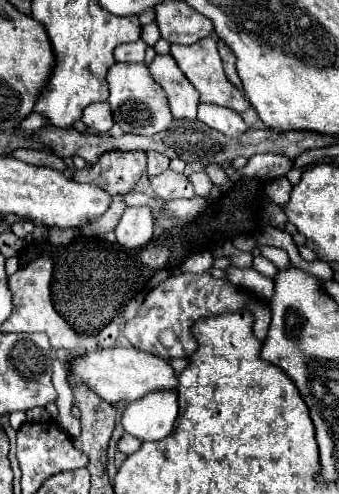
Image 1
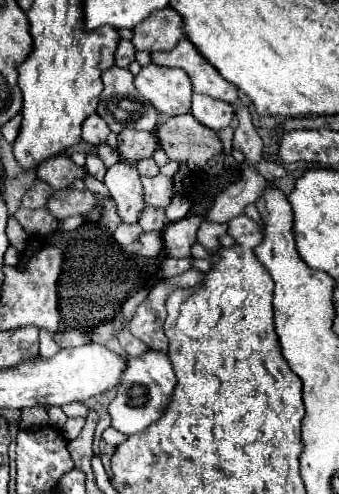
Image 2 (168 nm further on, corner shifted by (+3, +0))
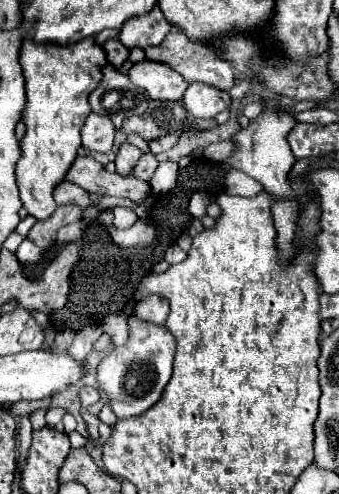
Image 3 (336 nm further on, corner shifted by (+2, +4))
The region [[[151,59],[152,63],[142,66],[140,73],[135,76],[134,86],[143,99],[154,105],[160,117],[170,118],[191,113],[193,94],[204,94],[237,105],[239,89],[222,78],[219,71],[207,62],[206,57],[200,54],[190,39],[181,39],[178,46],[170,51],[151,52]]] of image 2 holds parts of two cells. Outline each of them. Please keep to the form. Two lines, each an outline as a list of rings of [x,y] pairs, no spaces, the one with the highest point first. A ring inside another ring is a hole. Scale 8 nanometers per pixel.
[[[181,39],[170,51],[151,52],[151,59],[156,65],[181,68],[190,77],[193,94],[204,94],[237,105],[239,89],[222,78],[190,39]]]
[[[149,63],[135,76],[134,86],[162,118],[191,113],[193,88],[181,68]]]

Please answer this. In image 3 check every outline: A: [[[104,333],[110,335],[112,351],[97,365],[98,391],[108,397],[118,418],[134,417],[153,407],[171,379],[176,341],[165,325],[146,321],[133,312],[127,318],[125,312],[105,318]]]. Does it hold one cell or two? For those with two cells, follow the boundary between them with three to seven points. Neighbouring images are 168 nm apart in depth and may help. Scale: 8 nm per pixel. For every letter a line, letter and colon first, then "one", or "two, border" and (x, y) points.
A: two, border (127, 318), (128, 335), (126, 341), (123, 344), (112, 347)

